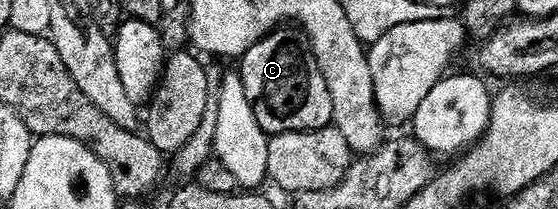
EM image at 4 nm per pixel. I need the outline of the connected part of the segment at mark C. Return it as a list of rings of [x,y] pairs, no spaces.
[[[273,30],[244,54],[239,66],[244,91],[265,134],[303,134],[306,130],[323,130],[333,125],[330,88],[326,88],[326,80],[303,30]]]

